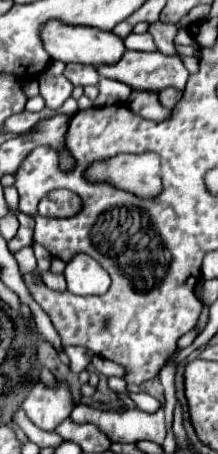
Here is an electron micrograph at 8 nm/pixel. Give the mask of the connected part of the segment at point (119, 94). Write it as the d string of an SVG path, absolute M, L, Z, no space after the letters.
M101 78L99 82L99 96L93 100L93 106L113 106L113 104L123 104L129 96L131 88L125 86L123 82L113 82Z

